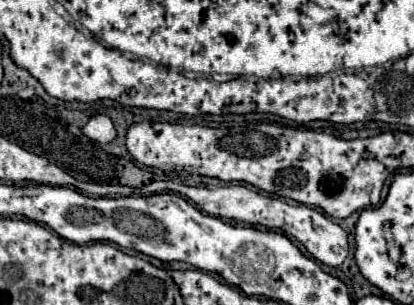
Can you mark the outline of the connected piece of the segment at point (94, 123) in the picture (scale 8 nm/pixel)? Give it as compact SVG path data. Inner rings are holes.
M93 116L85 124L83 134L89 136L91 140L95 140L95 142L101 142L101 144L113 142L117 138L117 130L115 130L115 126L113 126L109 116Z

